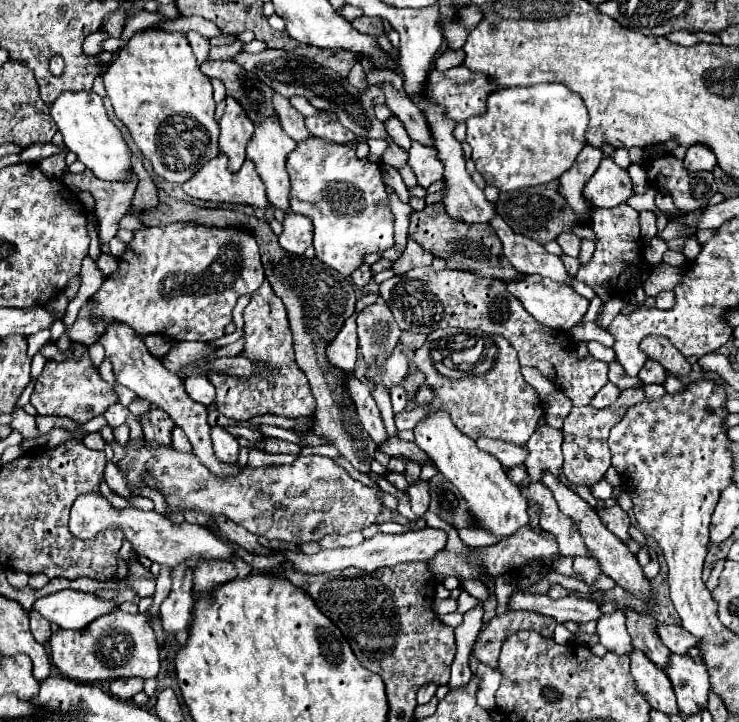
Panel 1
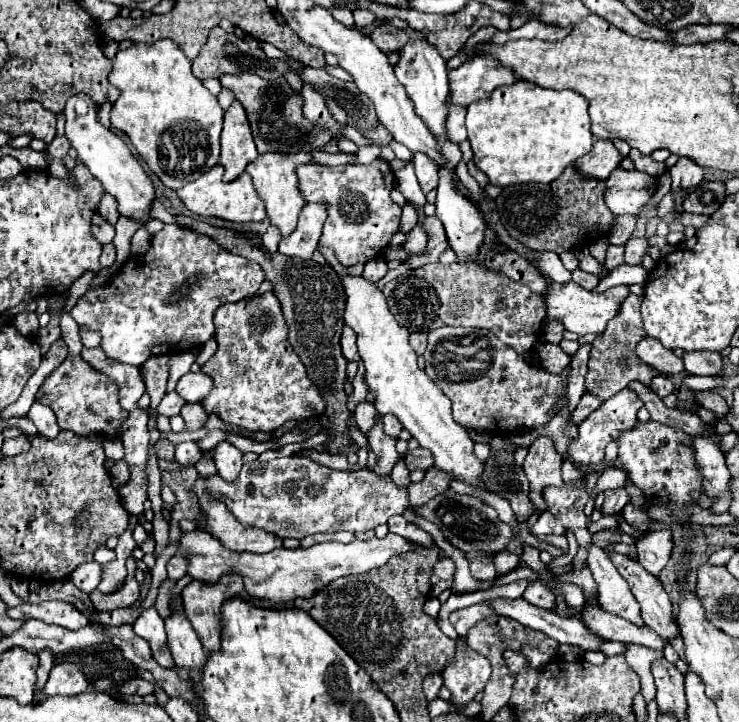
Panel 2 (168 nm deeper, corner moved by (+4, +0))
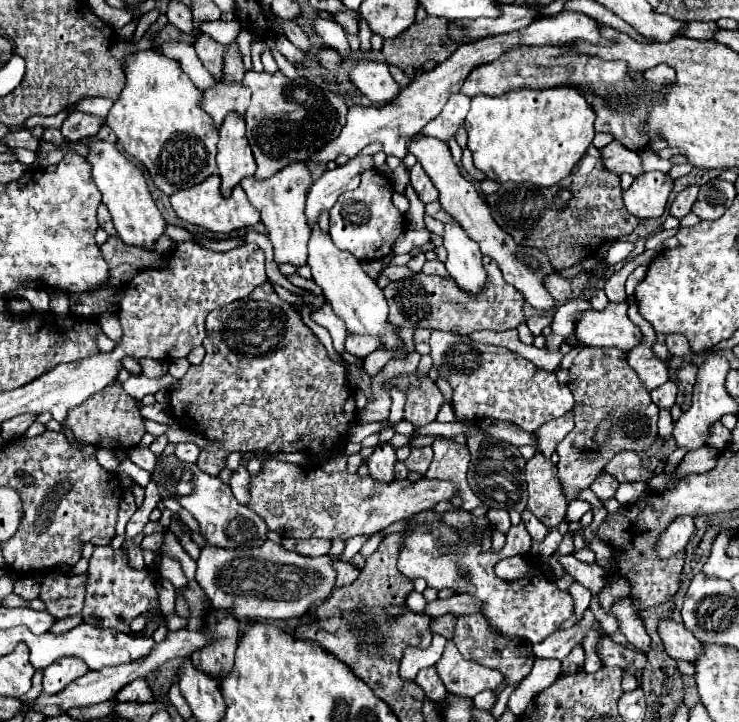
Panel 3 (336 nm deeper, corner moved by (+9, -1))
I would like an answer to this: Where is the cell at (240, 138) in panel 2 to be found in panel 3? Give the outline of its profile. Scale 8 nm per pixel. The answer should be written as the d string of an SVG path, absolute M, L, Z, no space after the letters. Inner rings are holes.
M228 115L220 127L218 141L218 173L222 179L222 195L228 197L232 189L244 179L252 177L256 163L244 135L244 119L238 115Z

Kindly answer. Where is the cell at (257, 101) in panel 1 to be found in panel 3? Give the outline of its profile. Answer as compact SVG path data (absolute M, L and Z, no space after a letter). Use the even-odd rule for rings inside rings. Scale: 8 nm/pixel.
M248 71L242 85L252 89L252 103L244 119L246 137L258 165L254 175L256 179L268 179L286 165L304 161L328 141L336 139L346 123L346 99L340 93L332 91L326 83L312 83L310 77L304 73L300 73L300 79L288 79L280 71L274 75Z

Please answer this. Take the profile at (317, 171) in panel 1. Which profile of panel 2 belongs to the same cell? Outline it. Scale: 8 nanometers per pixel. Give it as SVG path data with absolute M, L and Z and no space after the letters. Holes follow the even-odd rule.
M383 158L371 164L325 166L317 162L301 164L297 168L299 190L307 202L321 202L327 206L327 220L319 238L321 248L331 248L343 266L365 264L381 254L393 234L399 230L401 206L389 194L395 188L395 176Z

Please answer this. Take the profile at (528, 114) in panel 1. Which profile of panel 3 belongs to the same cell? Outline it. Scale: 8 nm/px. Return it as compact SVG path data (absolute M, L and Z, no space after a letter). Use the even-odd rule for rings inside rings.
M552 87L552 89L512 89L498 97L474 97L472 107L466 117L468 149L472 151L474 165L486 173L488 179L506 183L534 183L540 187L550 187L570 175L572 167L584 157L584 151L594 139L594 111L586 103L584 95L576 87Z

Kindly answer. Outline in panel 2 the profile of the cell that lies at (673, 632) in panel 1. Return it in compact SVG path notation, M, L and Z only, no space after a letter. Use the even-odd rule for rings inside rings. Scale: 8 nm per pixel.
M585 606L585 614L581 618L583 618L585 626L601 638L617 640L623 644L643 644L643 646L659 650L659 652L665 650L667 642L663 638L659 638L649 626L631 624L629 620L625 620L621 616L615 616L615 614L609 614L605 610L591 608L591 606Z

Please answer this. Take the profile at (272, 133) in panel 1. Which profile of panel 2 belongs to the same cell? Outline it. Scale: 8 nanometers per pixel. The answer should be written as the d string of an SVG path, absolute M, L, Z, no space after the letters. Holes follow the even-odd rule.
M269 152L269 154L259 154L259 158L249 162L249 166L247 166L247 172L253 178L255 190L261 196L261 200L265 202L267 216L269 216L271 224L275 224L283 236L289 236L295 230L297 216L299 216L301 208L305 206L305 200L297 190L297 174L295 174L295 168L299 164L305 164L305 162L313 162L313 158L307 152L297 152L297 154L273 154L273 152Z

